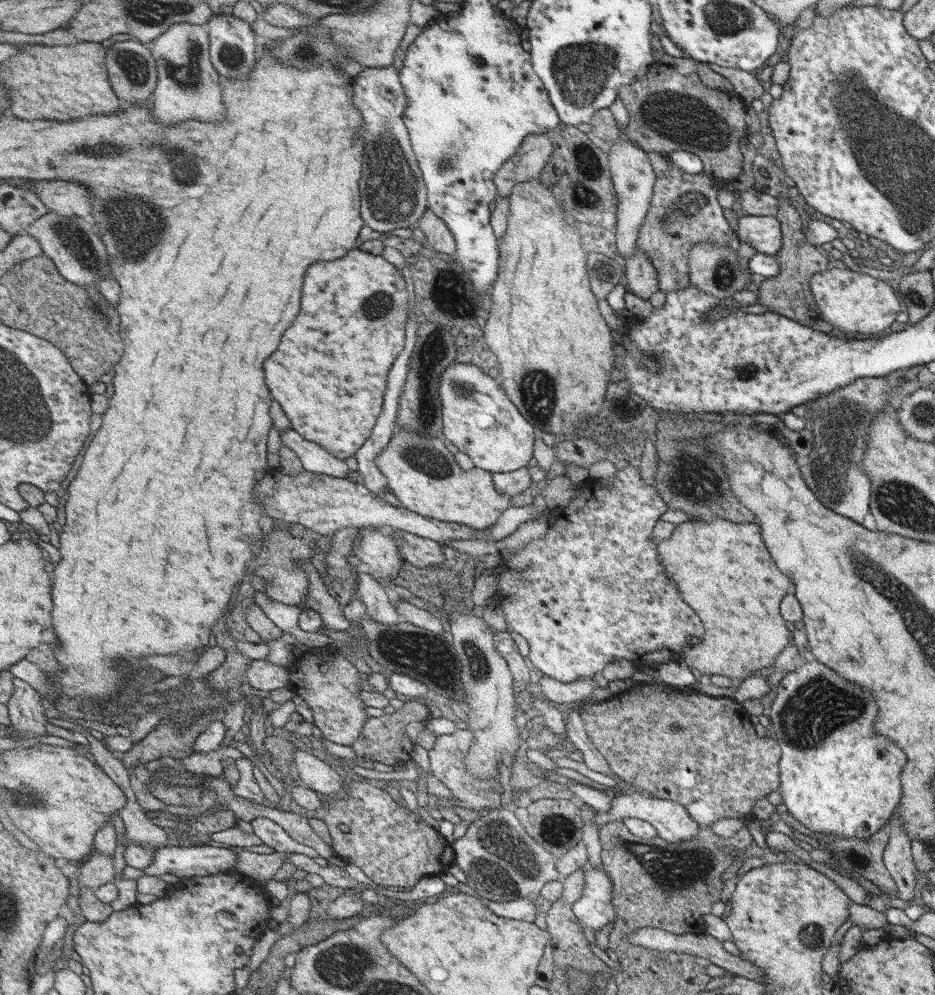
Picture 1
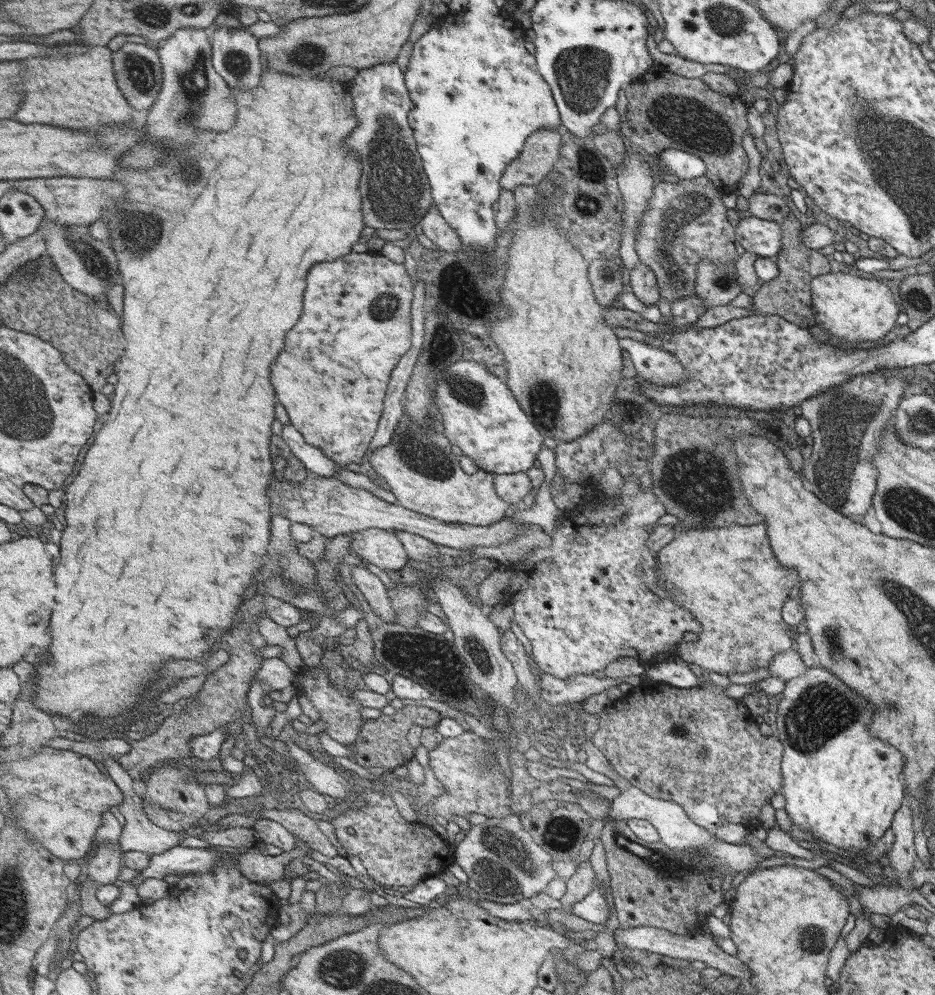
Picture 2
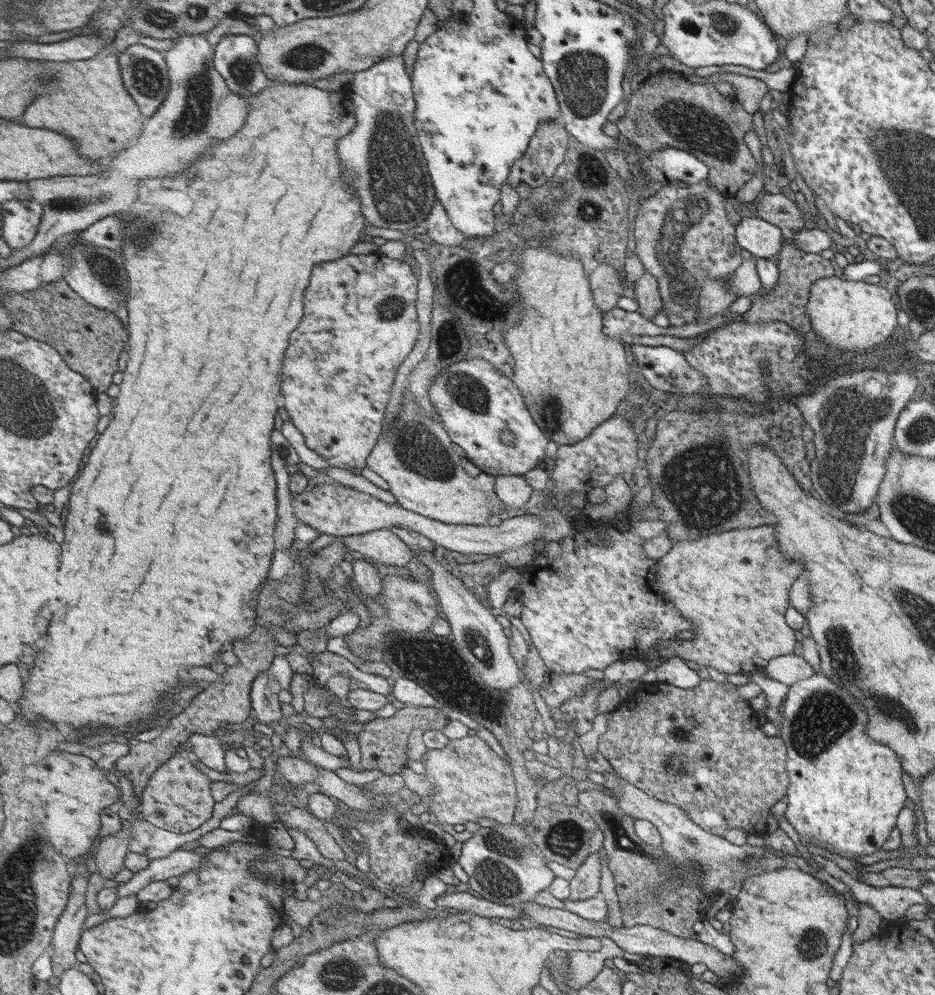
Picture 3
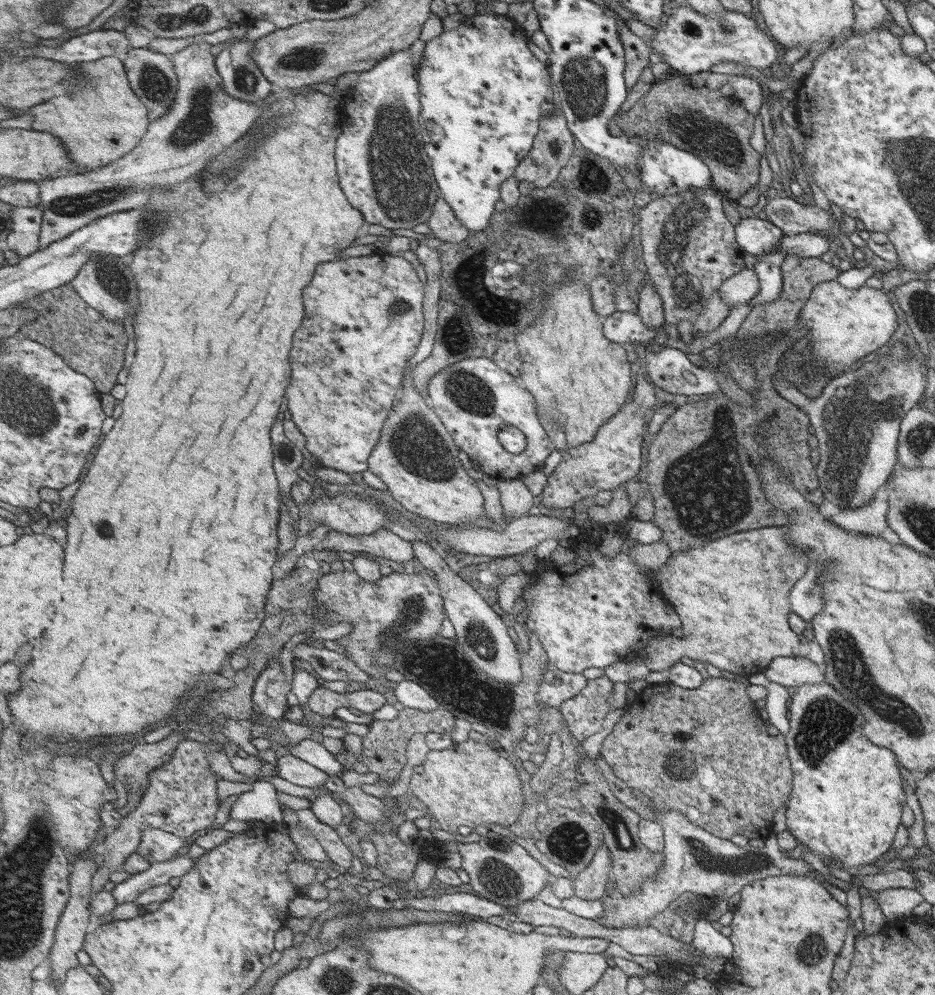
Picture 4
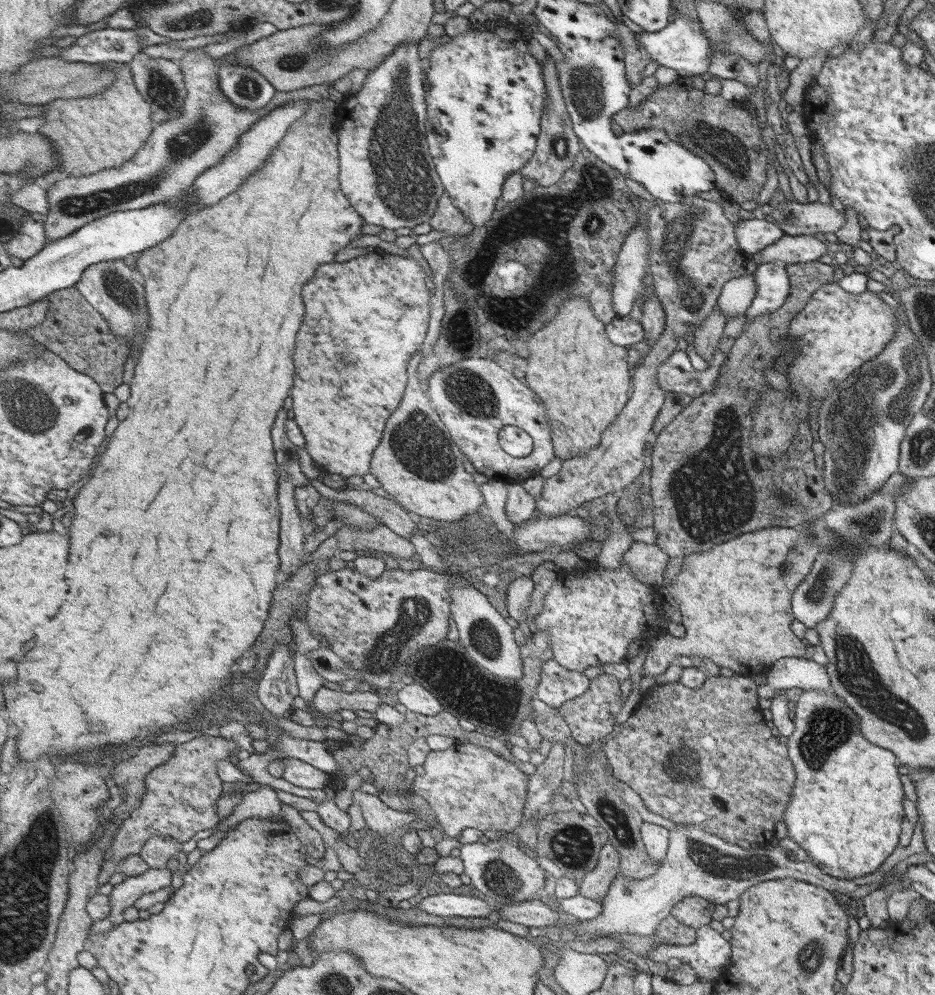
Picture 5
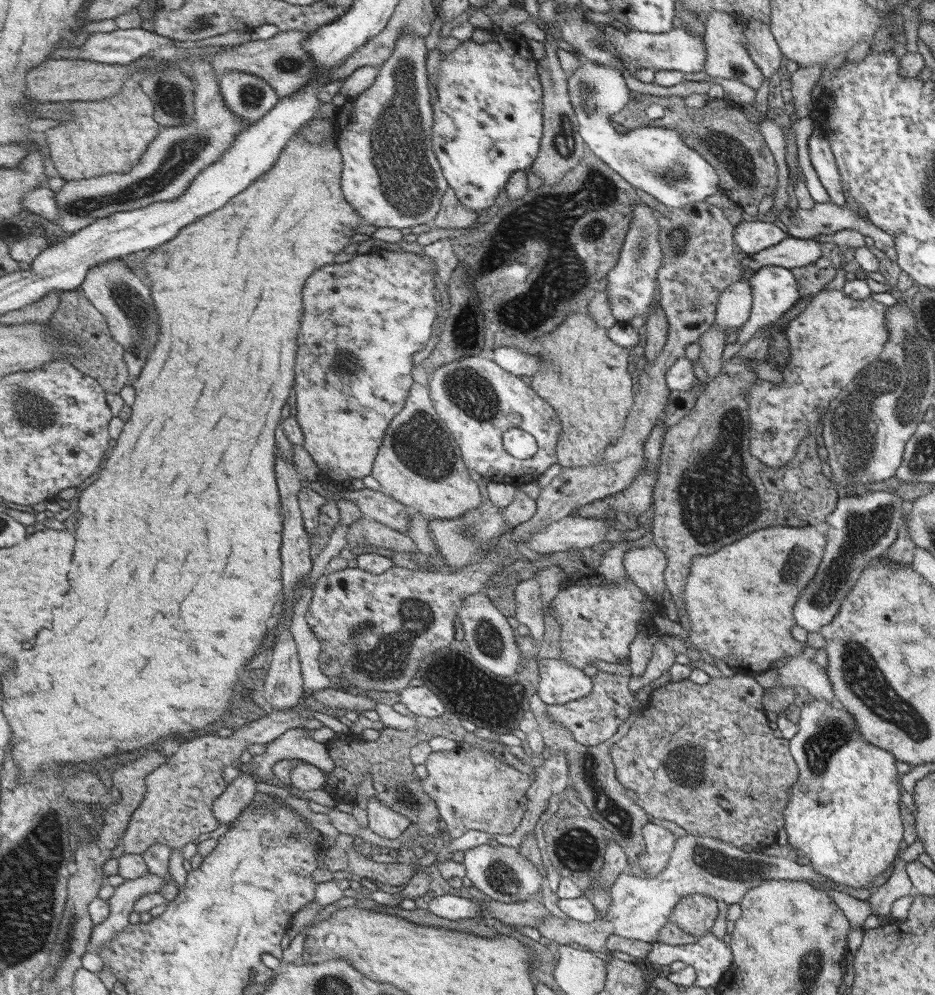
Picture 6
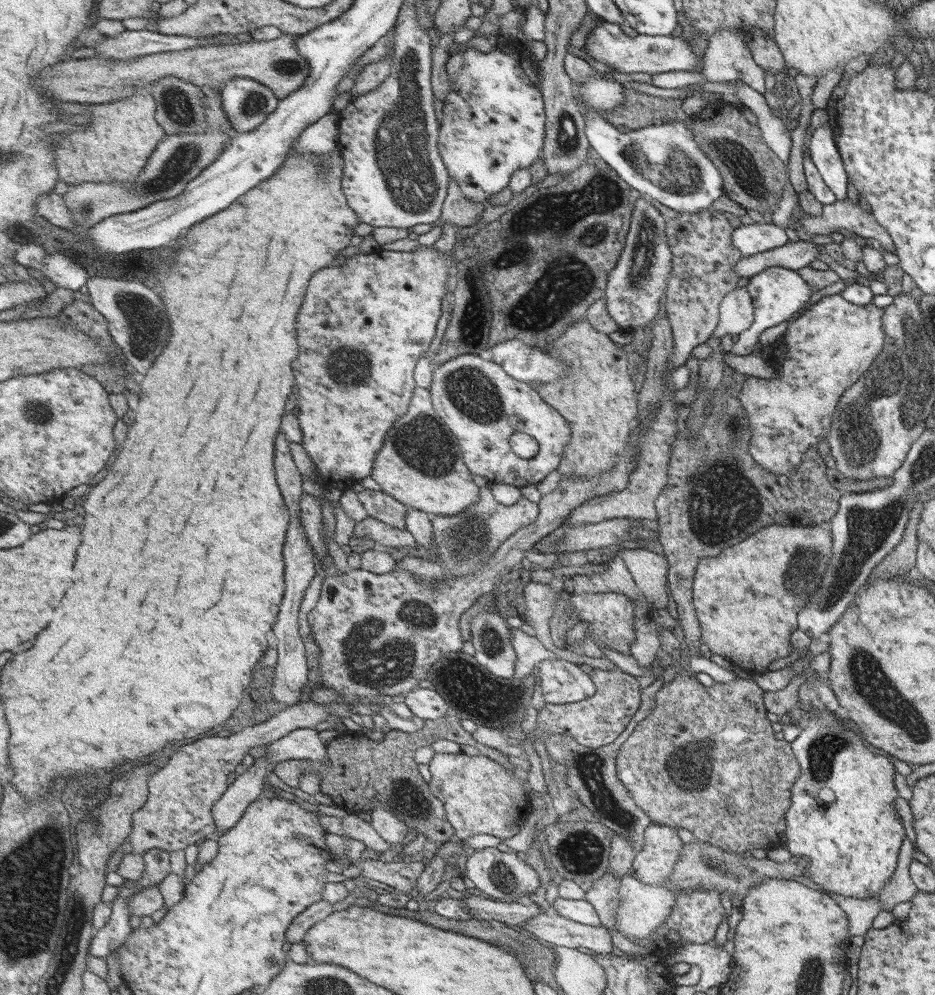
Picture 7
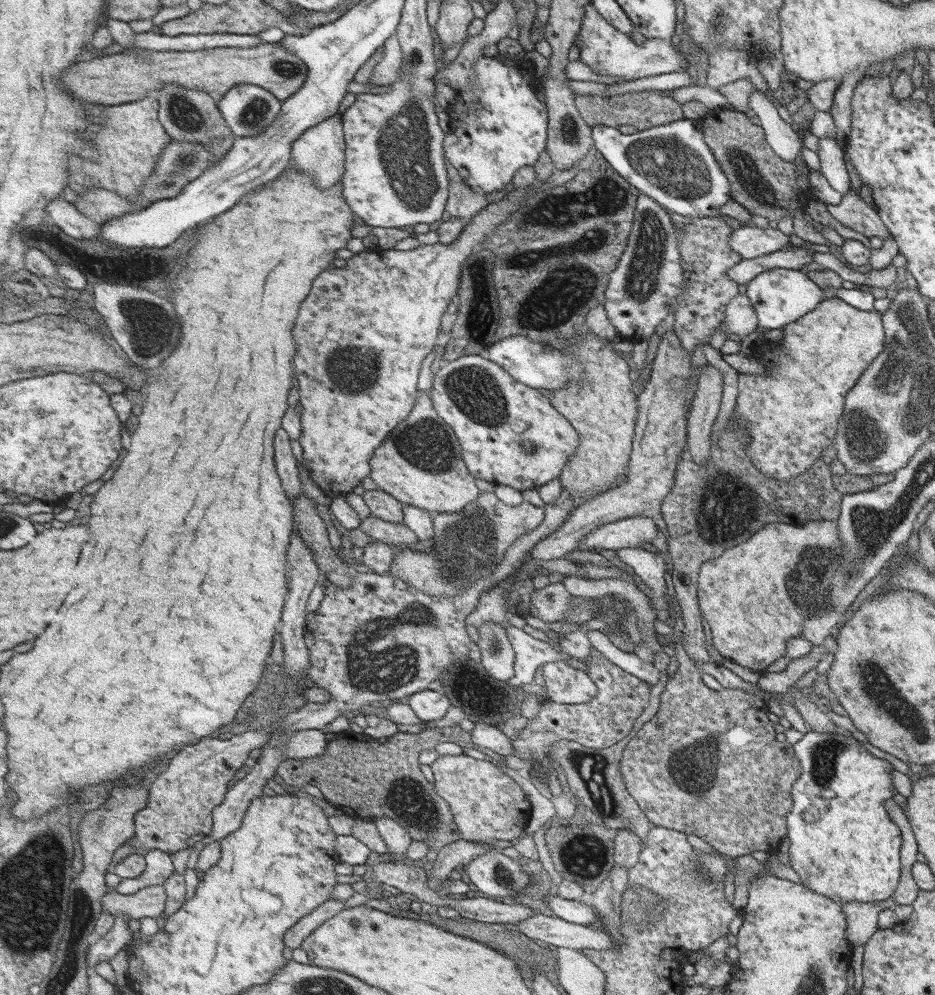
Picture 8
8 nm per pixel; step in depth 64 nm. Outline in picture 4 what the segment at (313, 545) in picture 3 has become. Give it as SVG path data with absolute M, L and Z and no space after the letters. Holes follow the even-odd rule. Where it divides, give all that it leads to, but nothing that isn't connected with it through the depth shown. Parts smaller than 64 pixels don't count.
M379 527L369 534L357 536L347 535L344 532L334 531L324 537L317 548L365 552L373 556L380 556L397 563L407 562L413 558L412 543L399 538L386 527Z

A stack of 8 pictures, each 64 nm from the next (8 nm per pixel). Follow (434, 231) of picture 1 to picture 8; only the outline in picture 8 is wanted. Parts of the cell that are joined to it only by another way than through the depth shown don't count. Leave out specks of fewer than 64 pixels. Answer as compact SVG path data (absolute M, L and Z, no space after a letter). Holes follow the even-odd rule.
M444 158L444 160L449 188L449 198L446 200L444 219L457 217L466 223L467 220L487 205L485 196L472 193L470 186L467 186L463 178L457 174L457 170L453 170L453 166L449 166L447 158Z

